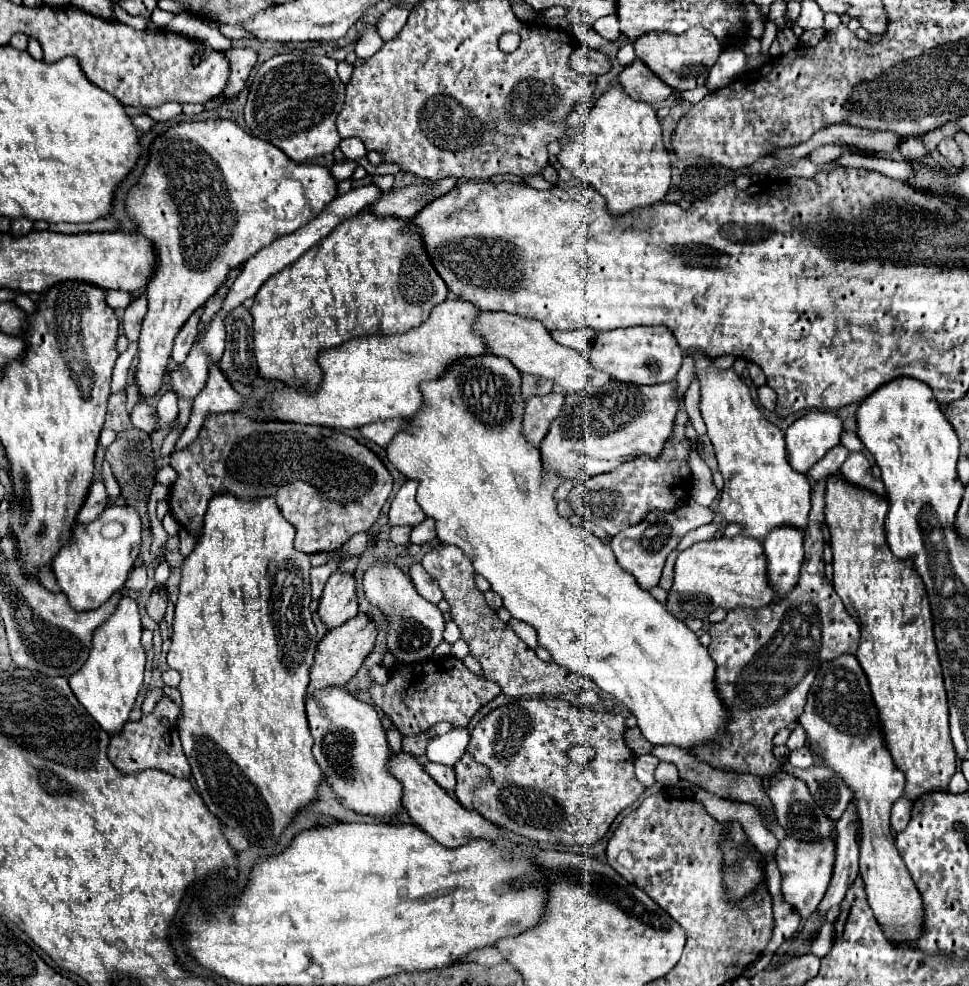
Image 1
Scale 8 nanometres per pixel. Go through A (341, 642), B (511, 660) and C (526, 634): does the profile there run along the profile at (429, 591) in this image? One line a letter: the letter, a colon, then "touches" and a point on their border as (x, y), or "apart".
A: apart
B: touches (433, 578)
C: apart

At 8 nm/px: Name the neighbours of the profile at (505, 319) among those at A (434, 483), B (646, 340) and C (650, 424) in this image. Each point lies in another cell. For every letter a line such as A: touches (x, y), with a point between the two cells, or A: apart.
A: touches (508, 360)
B: touches (597, 368)
C: touches (589, 388)

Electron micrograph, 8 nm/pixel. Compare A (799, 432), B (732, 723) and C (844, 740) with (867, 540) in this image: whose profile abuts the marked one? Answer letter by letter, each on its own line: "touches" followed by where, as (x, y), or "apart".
A: apart
B: touches (849, 613)
C: touches (881, 723)

